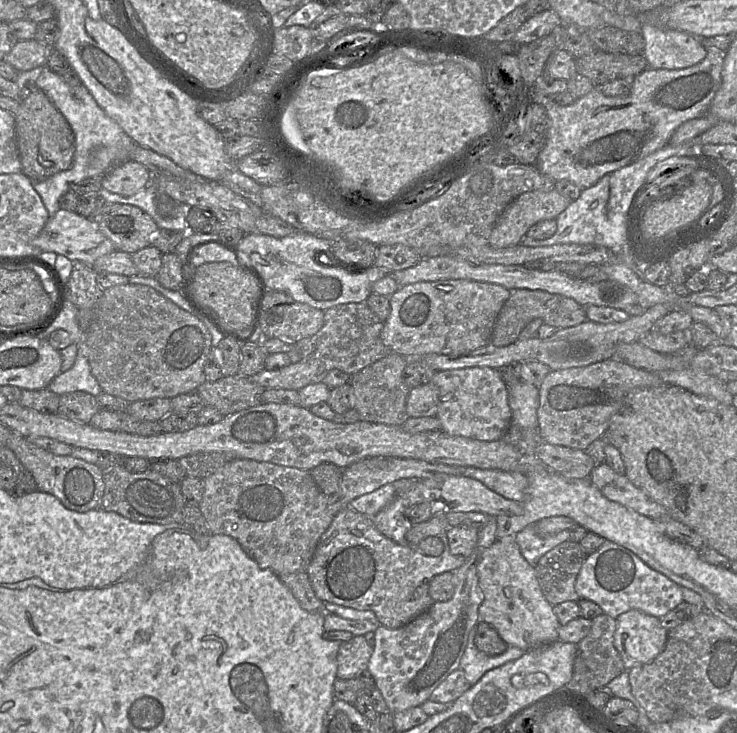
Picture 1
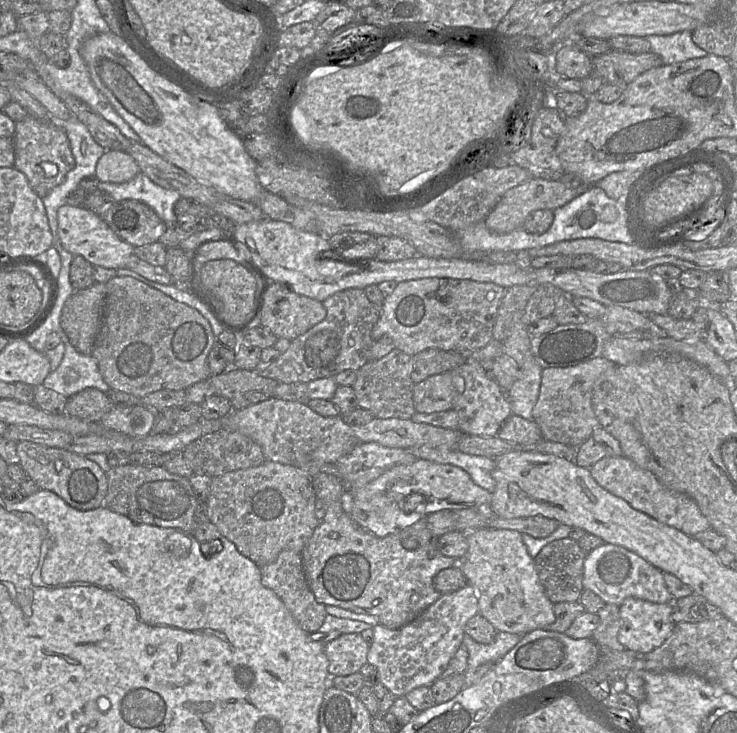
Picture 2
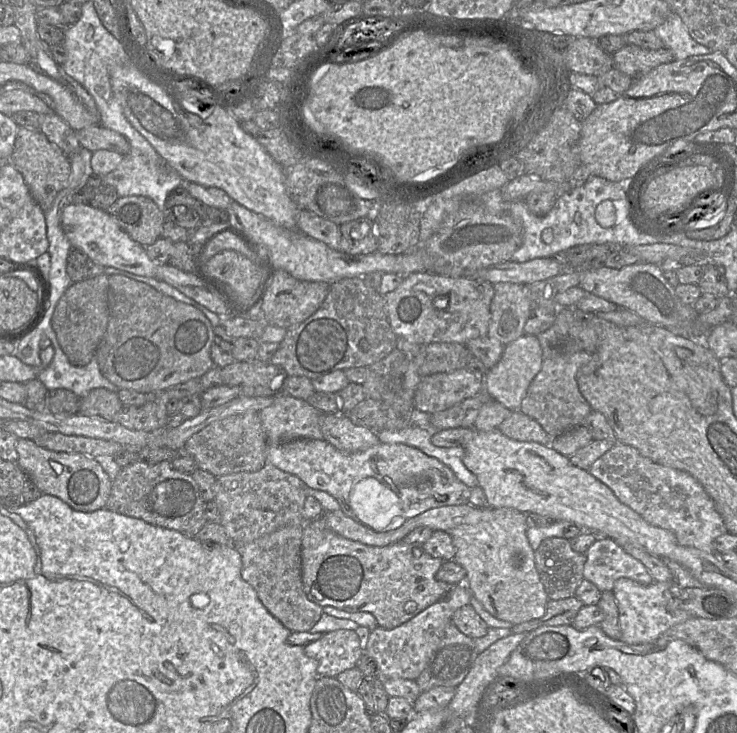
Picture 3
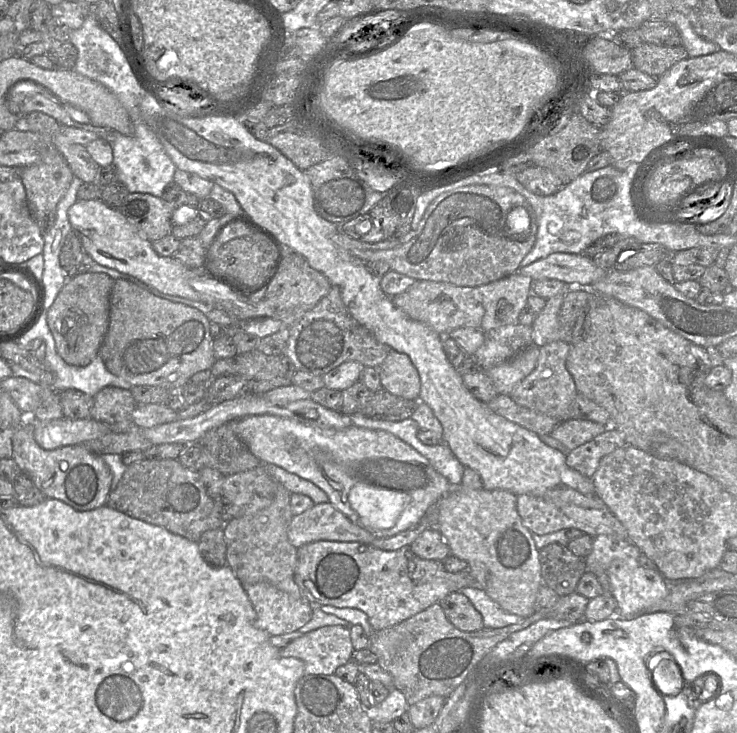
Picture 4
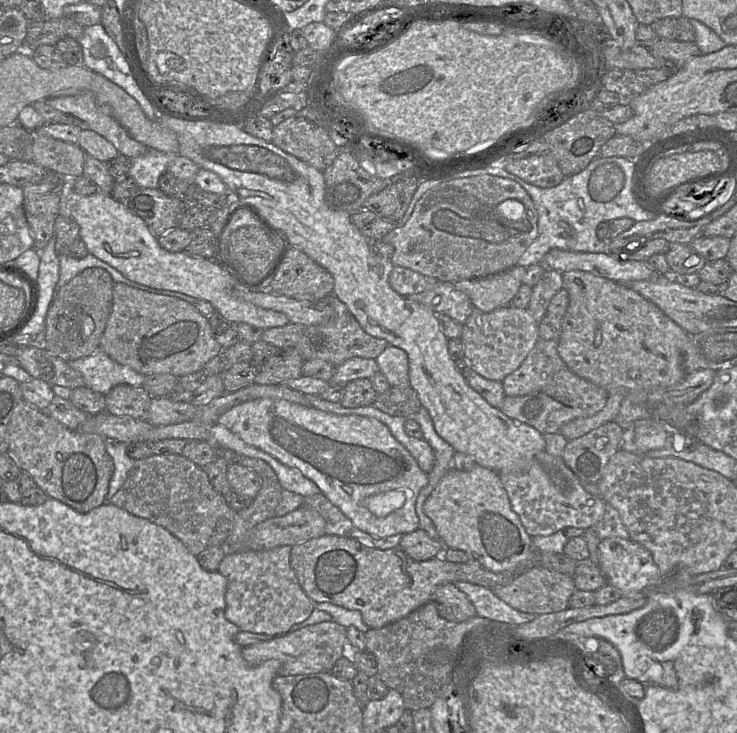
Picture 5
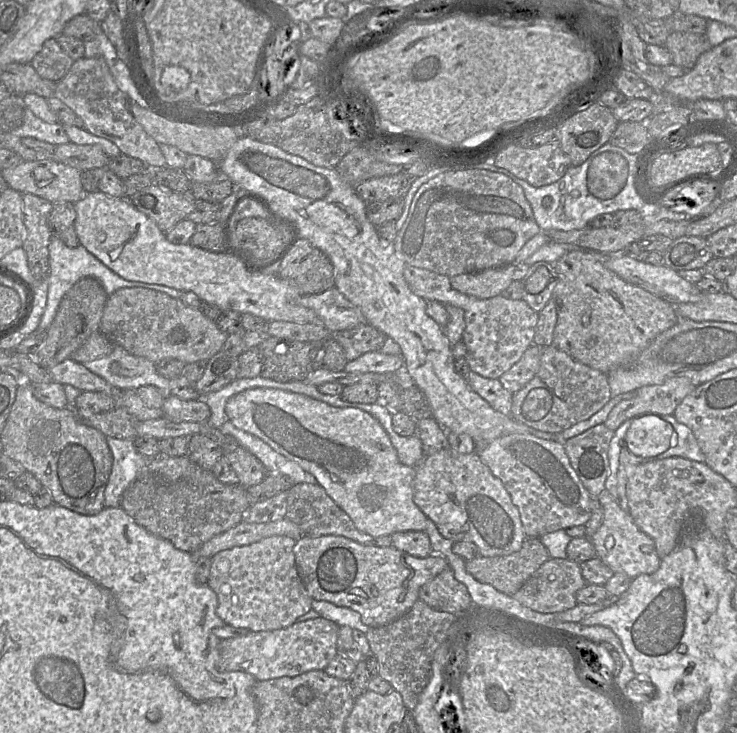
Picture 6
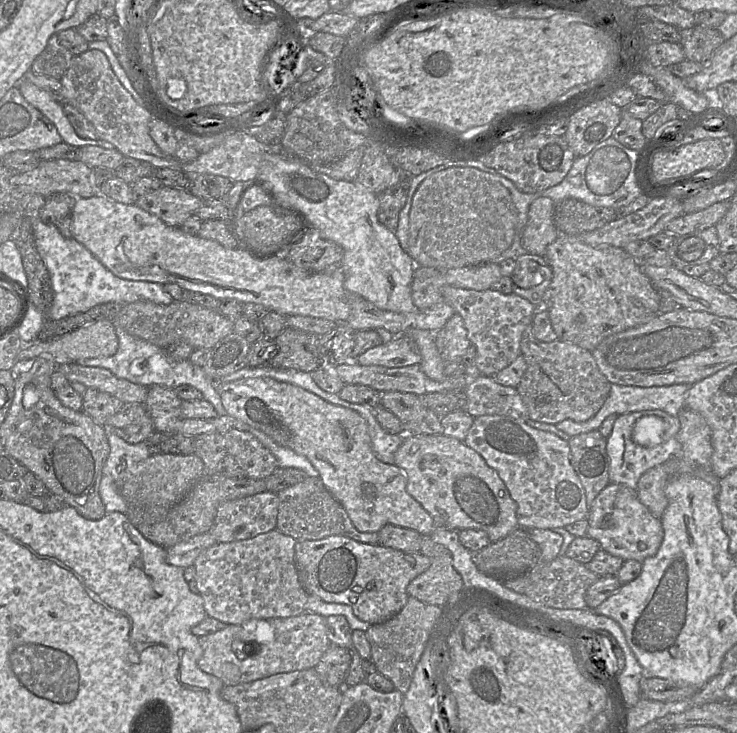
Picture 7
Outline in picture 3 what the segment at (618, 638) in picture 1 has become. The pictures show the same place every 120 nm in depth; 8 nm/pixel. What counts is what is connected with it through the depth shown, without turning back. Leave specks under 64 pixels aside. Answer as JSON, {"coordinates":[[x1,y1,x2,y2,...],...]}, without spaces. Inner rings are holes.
{"coordinates":[[620,578,615,582,612,592,618,606,621,641,626,644,656,642,673,626,696,618,680,607,677,590,670,583,654,581,650,585,642,585,628,578]]}

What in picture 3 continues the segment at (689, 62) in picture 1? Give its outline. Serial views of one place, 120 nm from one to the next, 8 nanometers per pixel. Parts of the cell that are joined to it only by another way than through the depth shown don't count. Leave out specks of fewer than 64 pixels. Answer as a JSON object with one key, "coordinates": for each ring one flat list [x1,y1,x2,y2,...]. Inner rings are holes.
{"coordinates":[[671,12,666,20,653,31,661,39,664,47,673,53,675,60,712,52,710,48,699,44,690,36,685,23,675,12]]}

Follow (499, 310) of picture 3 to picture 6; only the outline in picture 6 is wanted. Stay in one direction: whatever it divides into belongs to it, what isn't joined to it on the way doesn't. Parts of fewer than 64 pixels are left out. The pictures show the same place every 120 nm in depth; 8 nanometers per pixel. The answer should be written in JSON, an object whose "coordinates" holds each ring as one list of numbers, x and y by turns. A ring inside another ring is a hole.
{"coordinates":[[509,264,480,272,460,274,450,278,453,289,476,297,489,299,502,295,502,292,513,282,515,265]]}

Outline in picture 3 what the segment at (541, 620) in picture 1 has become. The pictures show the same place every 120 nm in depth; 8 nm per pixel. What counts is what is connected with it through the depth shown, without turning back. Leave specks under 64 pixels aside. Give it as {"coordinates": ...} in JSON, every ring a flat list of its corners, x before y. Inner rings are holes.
{"coordinates":[[513,508,482,509,482,518,475,524,463,524,450,532,456,554,453,560,466,571,465,585,483,607,495,618,517,625,541,618,546,612,550,600,541,583,535,567,535,551,531,548,526,531,530,526,530,517]]}

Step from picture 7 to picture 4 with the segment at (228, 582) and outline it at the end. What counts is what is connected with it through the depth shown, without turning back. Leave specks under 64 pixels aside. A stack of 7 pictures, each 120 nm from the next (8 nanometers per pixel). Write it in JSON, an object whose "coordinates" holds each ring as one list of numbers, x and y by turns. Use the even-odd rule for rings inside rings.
{"coordinates":[[267,582,242,585,256,612,254,626,272,636,296,631,312,618,314,607,307,599,305,601,297,600]]}

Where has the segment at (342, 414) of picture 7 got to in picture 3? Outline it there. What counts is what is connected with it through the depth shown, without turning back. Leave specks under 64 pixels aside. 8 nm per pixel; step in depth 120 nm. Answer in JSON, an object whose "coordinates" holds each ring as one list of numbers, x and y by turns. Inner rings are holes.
{"coordinates":[[299,439,281,445,269,444,266,462,297,476,309,488,327,492,338,501,341,511,347,517,376,532,389,532,400,528,407,520,433,508,469,504,471,493,471,488,462,483,449,467,405,444,379,443,362,452,346,453,324,439]]}

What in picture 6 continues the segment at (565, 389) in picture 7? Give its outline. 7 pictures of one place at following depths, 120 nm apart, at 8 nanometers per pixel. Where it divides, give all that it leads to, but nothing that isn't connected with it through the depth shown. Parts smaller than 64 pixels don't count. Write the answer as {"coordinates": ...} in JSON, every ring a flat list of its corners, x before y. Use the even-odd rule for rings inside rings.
{"coordinates":[[553,345,542,347,540,368,534,378,513,394,511,416,534,429,561,433,589,419,611,399,607,374,576,361]]}

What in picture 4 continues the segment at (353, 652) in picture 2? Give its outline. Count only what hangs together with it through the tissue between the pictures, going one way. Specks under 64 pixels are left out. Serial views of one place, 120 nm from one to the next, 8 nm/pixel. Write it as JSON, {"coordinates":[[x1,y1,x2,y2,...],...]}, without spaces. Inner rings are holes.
{"coordinates":[[340,625,324,626,307,632,280,649,282,657,294,657,303,661,305,675,334,674,339,666,346,664,352,659,353,652,350,630,348,627]]}

